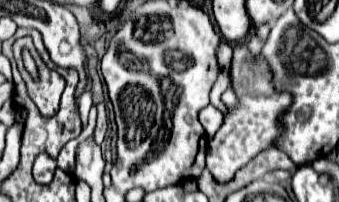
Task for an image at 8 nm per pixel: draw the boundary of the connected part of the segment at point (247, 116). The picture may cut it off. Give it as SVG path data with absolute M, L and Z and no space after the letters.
M245 46L233 48L231 78L233 78L233 88L239 96L239 106L229 110L223 126L209 140L209 148L205 156L205 168L219 184L231 182L231 178L241 166L245 166L257 152L273 144L273 140L279 136L279 128L277 128L279 114L281 110L287 110L287 106L291 104L291 94L273 90L267 64L259 58L253 58Z

